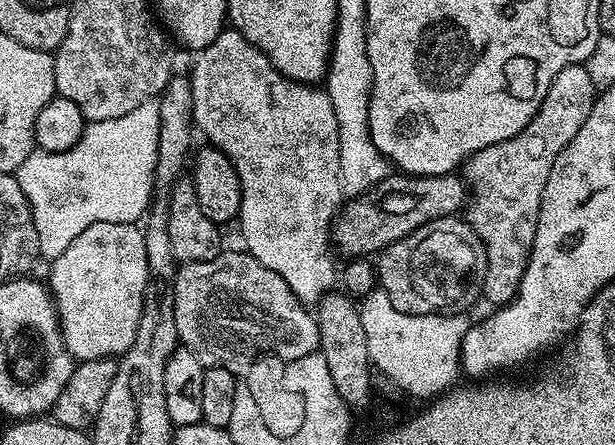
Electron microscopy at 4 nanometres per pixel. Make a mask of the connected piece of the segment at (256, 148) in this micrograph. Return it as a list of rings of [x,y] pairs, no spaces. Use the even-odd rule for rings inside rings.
[[[224,28],[208,48],[197,51],[194,62],[194,71],[188,74],[192,84],[192,106],[194,112],[194,125],[197,133],[206,137],[205,141],[209,145],[215,146],[228,160],[232,160],[232,168],[236,168],[236,176],[240,180],[242,189],[242,199],[240,200],[240,212],[236,219],[237,225],[242,225],[242,238],[244,249],[247,254],[252,255],[264,268],[272,268],[288,288],[301,302],[307,304],[317,304],[322,297],[331,293],[336,286],[336,266],[334,270],[335,251],[332,249],[332,231],[335,221],[340,213],[340,207],[344,202],[344,195],[340,188],[340,128],[336,128],[336,111],[332,109],[332,100],[328,100],[325,89],[314,84],[305,82],[294,82],[290,78],[283,76],[281,72],[270,63],[270,57],[260,48],[253,46],[238,30]]]

